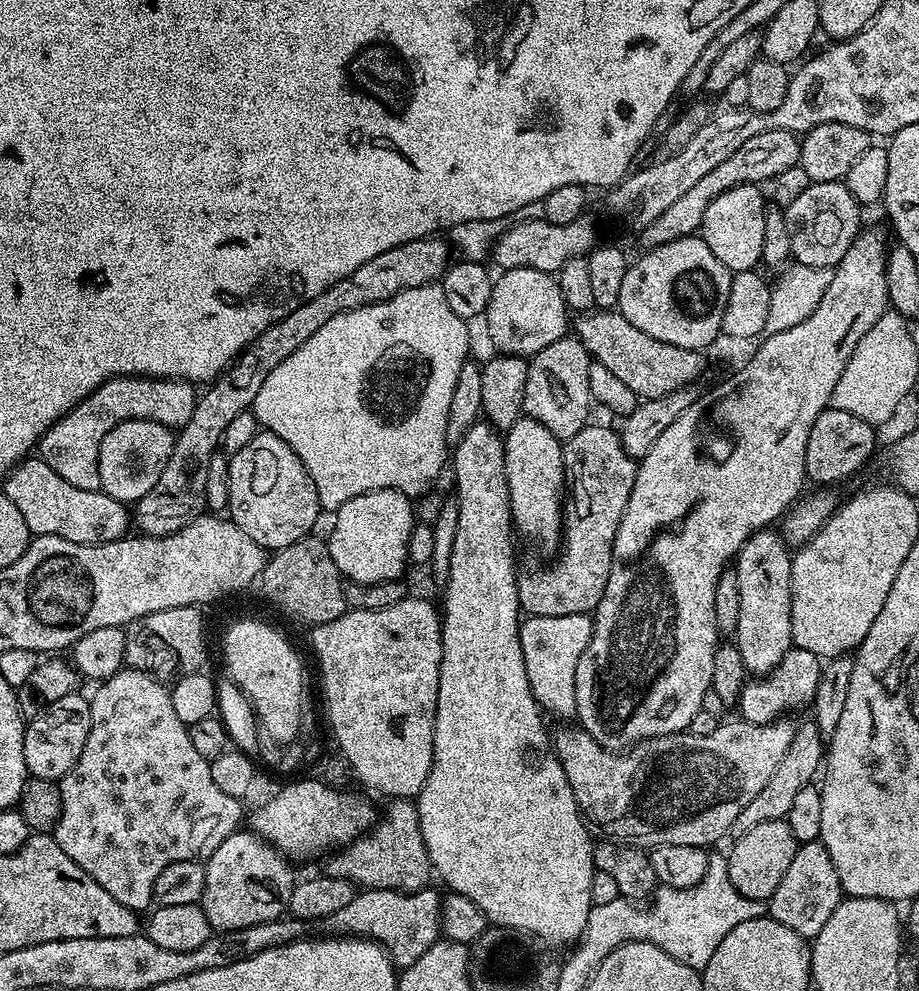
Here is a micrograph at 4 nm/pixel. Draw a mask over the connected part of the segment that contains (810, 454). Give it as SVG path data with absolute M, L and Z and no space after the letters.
M827 407L814 418L814 426L810 426L810 438L806 438L805 477L816 486L832 486L848 480L868 459L876 448L877 429L873 425L862 422L862 418L854 418L854 414L846 414L846 410Z

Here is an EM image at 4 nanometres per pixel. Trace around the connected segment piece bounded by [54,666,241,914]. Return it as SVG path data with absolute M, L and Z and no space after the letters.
M125 666L97 688L100 689L90 696L90 738L86 738L86 746L82 746L78 762L74 762L71 770L58 781L62 790L62 818L56 824L54 835L58 846L62 846L62 850L66 850L66 855L74 858L74 862L78 862L78 866L82 866L82 870L86 870L86 874L90 874L90 878L94 878L94 882L102 886L102 890L107 890L113 898L118 898L122 906L132 908L140 914L143 913L144 907L147 909L153 903L156 879L158 874L162 874L162 870L166 870L166 866L183 860L203 861L211 856L214 850L218 850L222 842L226 842L229 834L241 827L241 801L224 793L219 786L214 786L214 778L210 778L210 761L202 758L202 754L198 754L198 750L191 744L188 725L180 721L178 714L174 714L171 691L157 677L137 668Z

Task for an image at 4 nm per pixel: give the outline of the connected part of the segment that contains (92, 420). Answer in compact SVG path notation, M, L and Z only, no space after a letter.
M116 376L98 386L98 390L78 402L74 410L45 430L38 445L39 459L62 474L70 486L78 486L78 490L101 491L98 450L102 450L102 438L106 438L114 426L127 420L149 420L178 430L190 422L197 399L197 385L188 380L163 380L160 376Z

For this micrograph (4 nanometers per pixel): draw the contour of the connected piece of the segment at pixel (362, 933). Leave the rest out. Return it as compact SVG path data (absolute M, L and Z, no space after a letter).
M429 886L417 892L395 892L365 888L357 891L356 897L342 910L330 914L326 921L327 931L341 936L358 936L382 945L397 969L409 968L430 946L441 939L440 902L441 893Z

